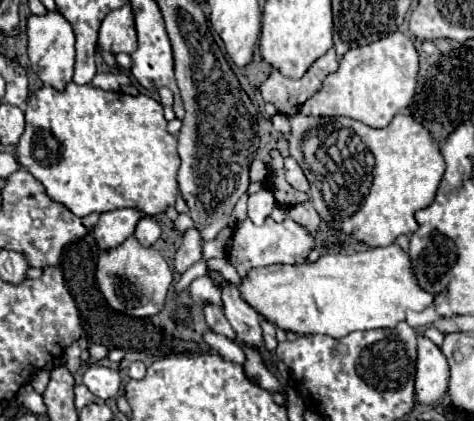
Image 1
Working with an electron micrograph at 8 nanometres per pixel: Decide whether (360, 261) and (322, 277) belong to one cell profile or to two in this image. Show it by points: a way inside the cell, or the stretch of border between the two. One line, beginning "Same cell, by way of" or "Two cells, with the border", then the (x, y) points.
Same cell, by way of (339, 272)

